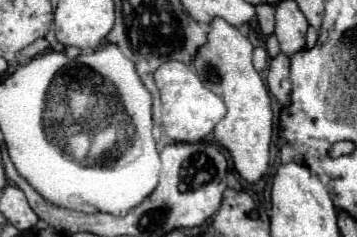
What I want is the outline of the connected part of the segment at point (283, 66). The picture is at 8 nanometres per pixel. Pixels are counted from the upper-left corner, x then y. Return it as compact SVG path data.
M279 52L275 58L271 58L269 72L267 72L267 86L281 106L289 106L291 82L289 82L289 56L287 54Z

